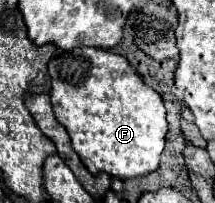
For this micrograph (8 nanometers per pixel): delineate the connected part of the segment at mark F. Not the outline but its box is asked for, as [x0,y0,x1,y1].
[47,49,167,179]

